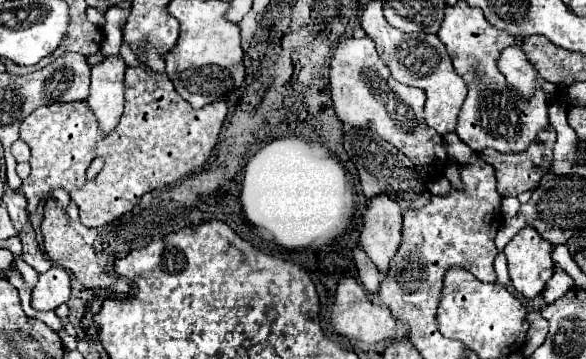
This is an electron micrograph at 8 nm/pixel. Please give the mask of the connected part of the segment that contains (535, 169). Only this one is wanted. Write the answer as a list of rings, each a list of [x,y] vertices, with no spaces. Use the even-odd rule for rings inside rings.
[[[548,125],[546,129],[542,129],[538,133],[536,139],[538,141],[534,141],[532,145],[528,145],[528,149],[524,149],[522,153],[498,153],[494,149],[484,149],[480,153],[480,157],[496,169],[498,193],[502,197],[518,197],[520,193],[534,189],[540,183],[540,179],[548,173],[550,161],[552,161],[552,149],[554,149],[554,143],[556,143],[556,131]]]

